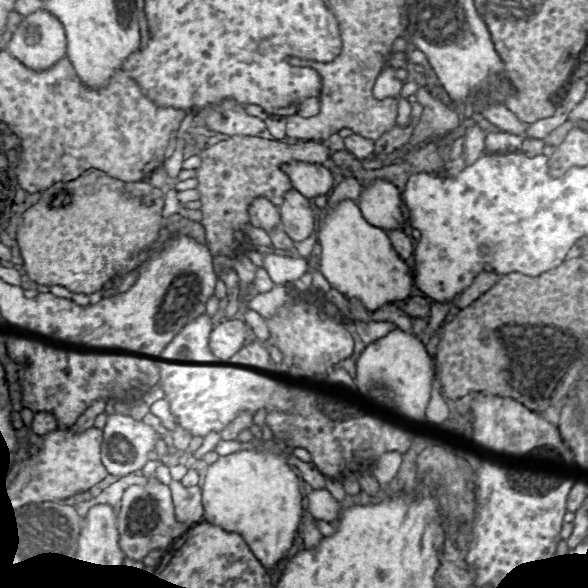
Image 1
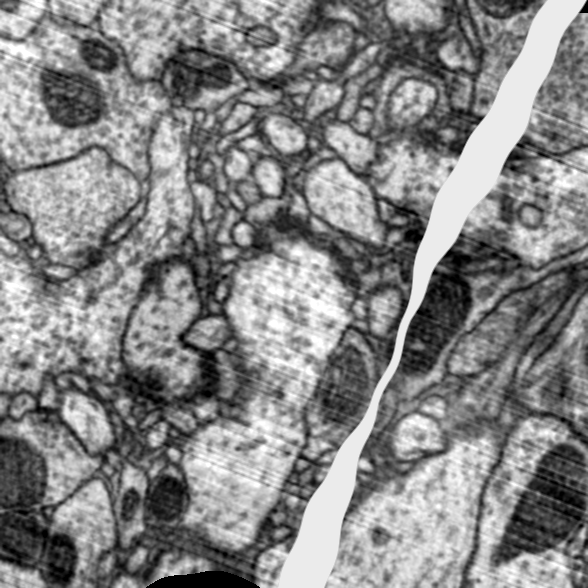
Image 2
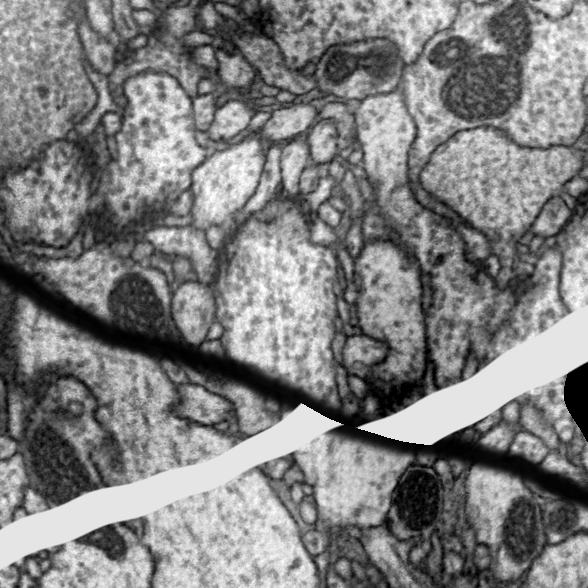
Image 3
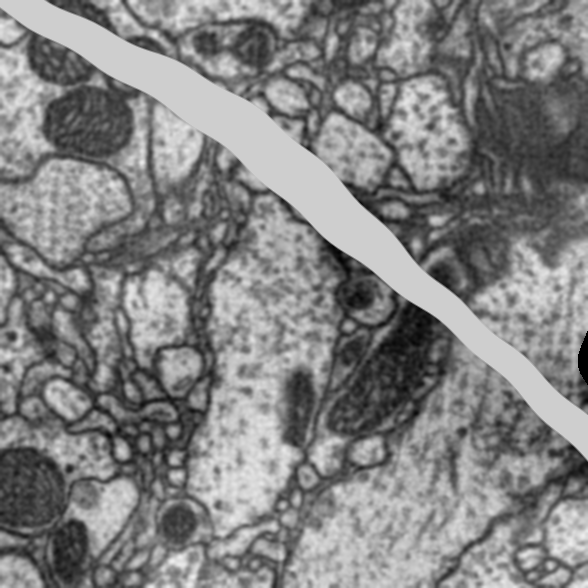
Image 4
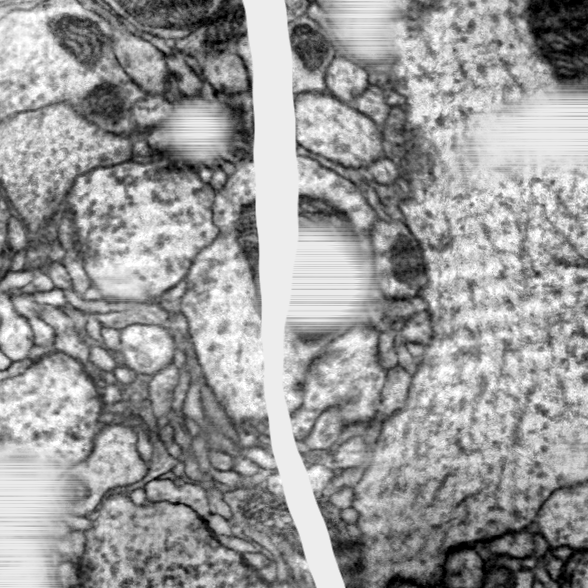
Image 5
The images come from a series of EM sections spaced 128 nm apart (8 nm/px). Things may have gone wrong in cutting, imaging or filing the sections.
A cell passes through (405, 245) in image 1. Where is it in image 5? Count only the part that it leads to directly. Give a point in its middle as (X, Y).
(385, 172)

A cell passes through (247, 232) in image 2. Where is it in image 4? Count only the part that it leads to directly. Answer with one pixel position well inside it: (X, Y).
(220, 254)

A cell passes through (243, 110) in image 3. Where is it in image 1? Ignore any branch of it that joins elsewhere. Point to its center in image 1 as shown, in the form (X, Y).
(381, 204)

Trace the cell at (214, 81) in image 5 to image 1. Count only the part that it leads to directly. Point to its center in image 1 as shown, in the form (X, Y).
(311, 181)

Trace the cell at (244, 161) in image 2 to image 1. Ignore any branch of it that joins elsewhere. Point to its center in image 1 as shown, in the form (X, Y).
(264, 215)

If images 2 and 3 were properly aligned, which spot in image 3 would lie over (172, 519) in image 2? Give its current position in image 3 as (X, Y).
(408, 524)

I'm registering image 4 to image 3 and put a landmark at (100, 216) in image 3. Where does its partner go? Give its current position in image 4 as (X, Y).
(485, 198)

